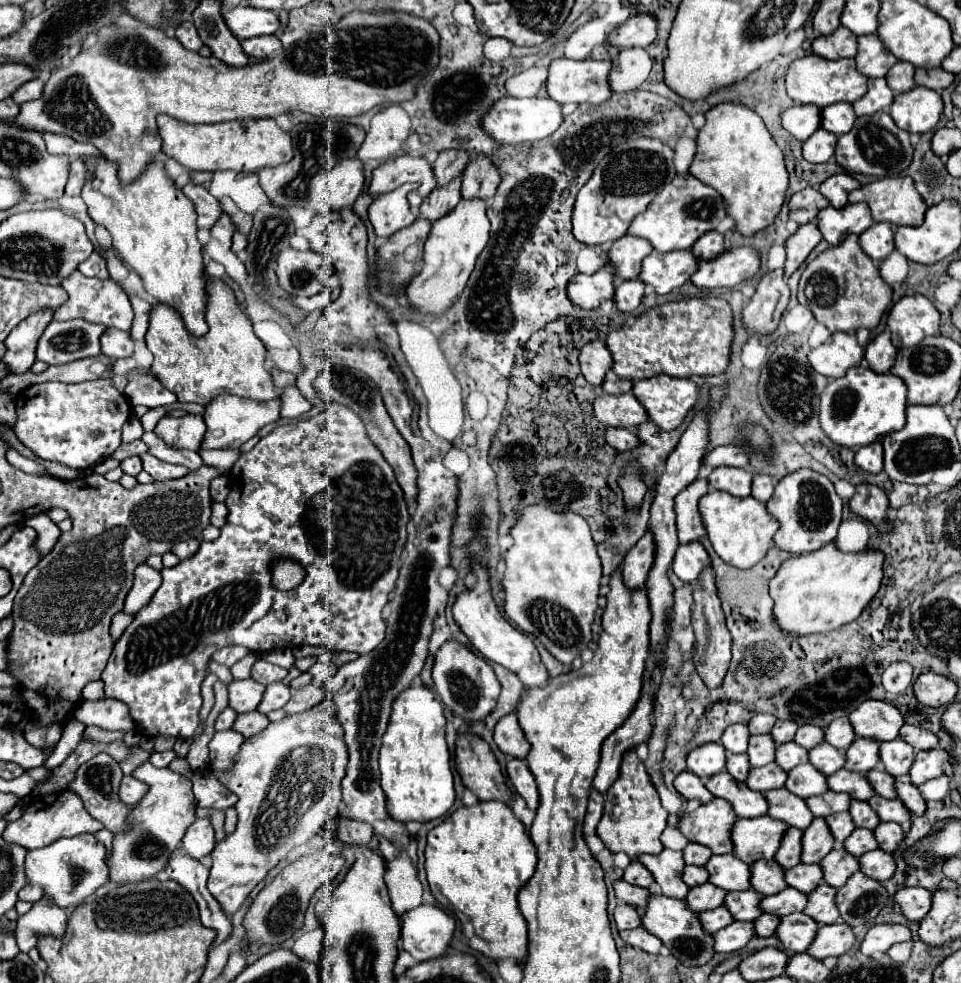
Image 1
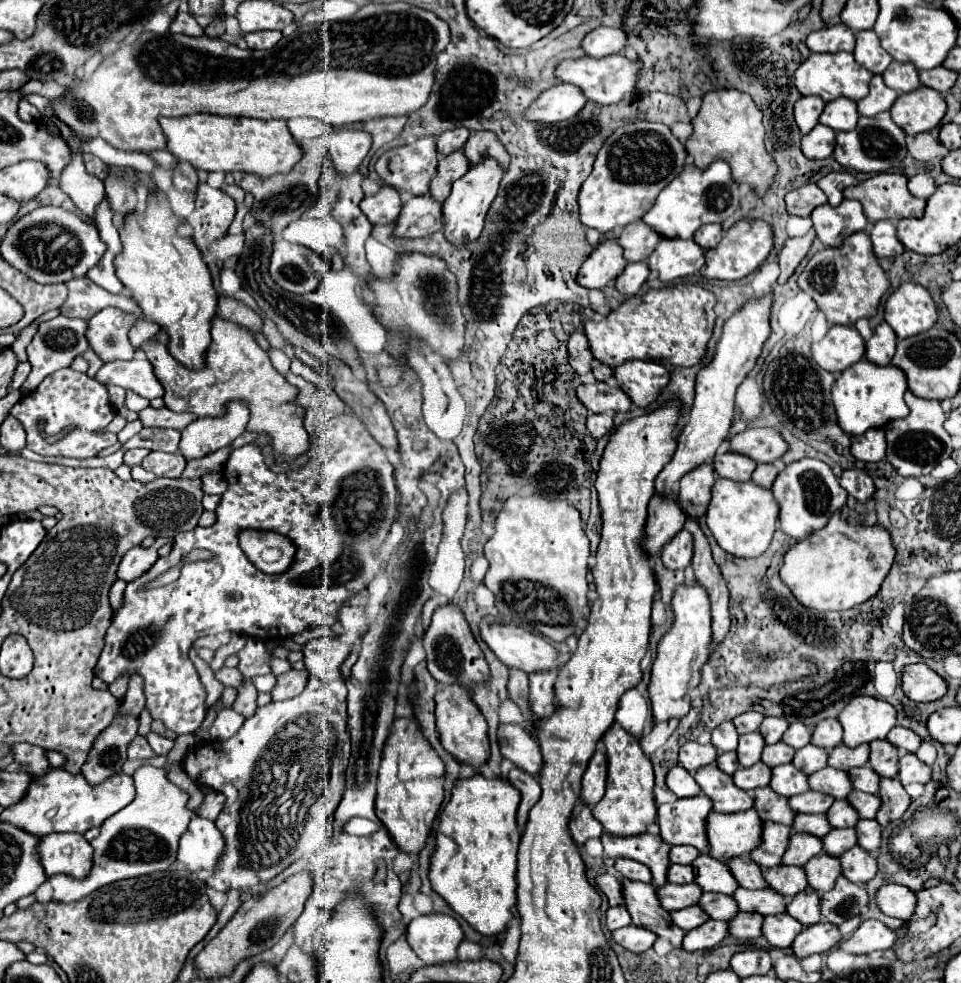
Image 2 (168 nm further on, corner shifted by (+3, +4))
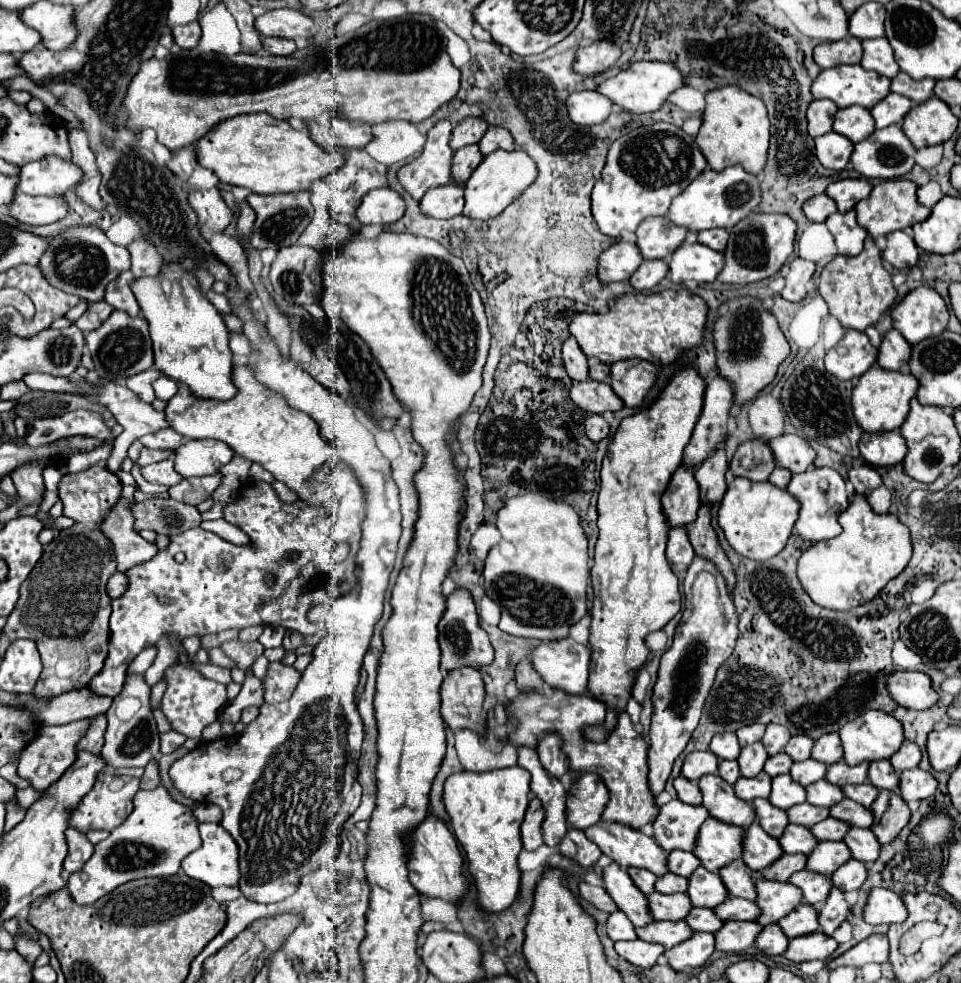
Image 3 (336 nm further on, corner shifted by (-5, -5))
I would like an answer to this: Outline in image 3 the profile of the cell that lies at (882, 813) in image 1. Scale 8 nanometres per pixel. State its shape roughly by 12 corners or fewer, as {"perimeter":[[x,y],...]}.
{"perimeter":[[844,798],[830,816],[856,828],[870,828],[872,812]]}

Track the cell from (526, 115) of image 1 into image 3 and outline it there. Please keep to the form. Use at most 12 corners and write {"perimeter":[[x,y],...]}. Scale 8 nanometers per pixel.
{"perimeter":[[596,90],[570,94],[572,122],[602,124],[612,102]]}

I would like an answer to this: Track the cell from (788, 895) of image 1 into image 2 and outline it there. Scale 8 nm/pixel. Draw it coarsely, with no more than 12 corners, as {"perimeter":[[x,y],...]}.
{"perimeter":[[738,887],[740,911],[760,915],[784,913],[786,897],[772,889]]}

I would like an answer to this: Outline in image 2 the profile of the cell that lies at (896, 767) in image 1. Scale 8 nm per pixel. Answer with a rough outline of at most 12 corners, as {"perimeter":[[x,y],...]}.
{"perimeter":[[872,741],[870,765],[880,777],[898,775],[898,749]]}

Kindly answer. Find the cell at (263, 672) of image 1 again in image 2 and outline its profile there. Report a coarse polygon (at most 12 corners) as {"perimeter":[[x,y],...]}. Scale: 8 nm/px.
{"perimeter":[[260,639],[238,651],[244,677],[268,675],[270,655]]}

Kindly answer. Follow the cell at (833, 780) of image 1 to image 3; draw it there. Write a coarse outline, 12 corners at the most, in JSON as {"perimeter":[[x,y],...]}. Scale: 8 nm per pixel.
{"perimeter":[[828,780],[806,786],[806,802],[830,808],[844,798]]}

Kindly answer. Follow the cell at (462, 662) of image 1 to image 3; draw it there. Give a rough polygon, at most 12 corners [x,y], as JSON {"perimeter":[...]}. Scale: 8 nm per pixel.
{"perimeter":[[456,588],[440,620],[442,670],[486,666],[494,650],[472,594]]}

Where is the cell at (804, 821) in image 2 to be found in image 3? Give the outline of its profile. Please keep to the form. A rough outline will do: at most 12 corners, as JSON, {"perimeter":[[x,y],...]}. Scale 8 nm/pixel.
{"perimeter":[[788,824],[778,842],[786,854],[806,854],[818,844],[808,828]]}

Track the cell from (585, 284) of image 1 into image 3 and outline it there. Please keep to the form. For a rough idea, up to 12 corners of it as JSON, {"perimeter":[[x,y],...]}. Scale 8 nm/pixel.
{"perimeter":[[618,240],[602,252],[598,278],[628,280],[644,258],[634,242]]}

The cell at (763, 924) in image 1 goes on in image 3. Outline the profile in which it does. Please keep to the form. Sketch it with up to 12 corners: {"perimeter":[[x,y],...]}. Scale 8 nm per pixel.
{"perimeter":[[724,922],[716,950],[740,954],[754,944],[756,922]]}

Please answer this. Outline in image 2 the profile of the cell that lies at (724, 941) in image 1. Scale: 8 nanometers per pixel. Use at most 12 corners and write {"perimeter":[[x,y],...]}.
{"perimeter":[[706,921],[686,933],[682,949],[714,949],[728,937],[726,921]]}

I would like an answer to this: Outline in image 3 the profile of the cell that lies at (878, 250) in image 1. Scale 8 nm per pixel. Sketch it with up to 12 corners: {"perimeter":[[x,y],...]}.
{"perimeter":[[906,232],[888,234],[882,258],[898,270],[918,262],[918,248]]}

